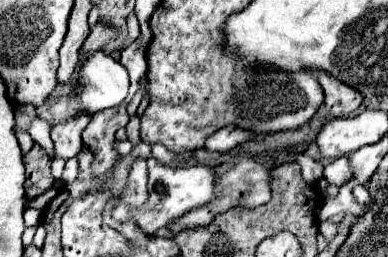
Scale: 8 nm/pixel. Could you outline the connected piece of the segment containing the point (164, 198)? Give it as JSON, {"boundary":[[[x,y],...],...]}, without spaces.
{"boundary":[[[150,158],[150,180],[148,180],[148,200],[140,208],[130,208],[122,198],[116,200],[114,210],[116,210],[116,220],[126,222],[132,220],[136,222],[144,234],[152,236],[156,230],[162,226],[168,226],[174,218],[182,216],[184,212],[202,206],[214,198],[214,182],[216,176],[212,174],[212,168],[208,166],[190,166],[190,168],[170,168],[164,164],[158,164],[154,158]]]}

